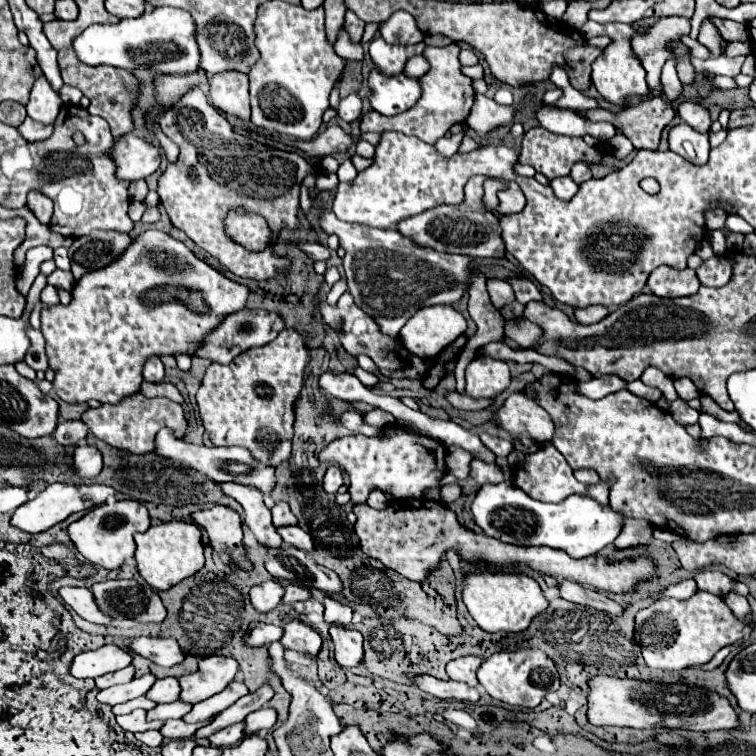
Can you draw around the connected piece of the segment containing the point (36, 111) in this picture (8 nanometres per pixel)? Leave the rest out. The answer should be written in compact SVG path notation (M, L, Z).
M37 79L27 103L27 115L43 125L51 125L61 109L61 97L49 87L47 79Z

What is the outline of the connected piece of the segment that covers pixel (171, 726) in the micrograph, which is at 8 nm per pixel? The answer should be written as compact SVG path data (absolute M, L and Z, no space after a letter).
M165 721L165 725L159 729L161 731L161 735L167 739L167 741L173 741L173 739L191 739L193 737L193 733L199 729L199 727L203 727L205 723L201 723L201 725L185 725L185 721Z

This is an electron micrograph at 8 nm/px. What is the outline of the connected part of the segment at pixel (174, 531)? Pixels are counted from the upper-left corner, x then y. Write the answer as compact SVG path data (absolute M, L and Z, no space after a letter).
M167 521L159 525L151 525L145 533L135 535L137 551L137 569L139 575L157 591L167 591L173 585L181 583L187 577L193 577L203 567L203 545L201 545L201 531L195 523L185 521Z

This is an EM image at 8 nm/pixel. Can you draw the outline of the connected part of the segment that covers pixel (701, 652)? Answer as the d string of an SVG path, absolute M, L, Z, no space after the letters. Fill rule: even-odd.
M697 591L691 599L685 601L663 597L647 609L641 609L635 617L635 641L651 669L683 671L687 667L707 663L721 647L743 639L749 621L751 619L741 623L735 619L721 597Z

